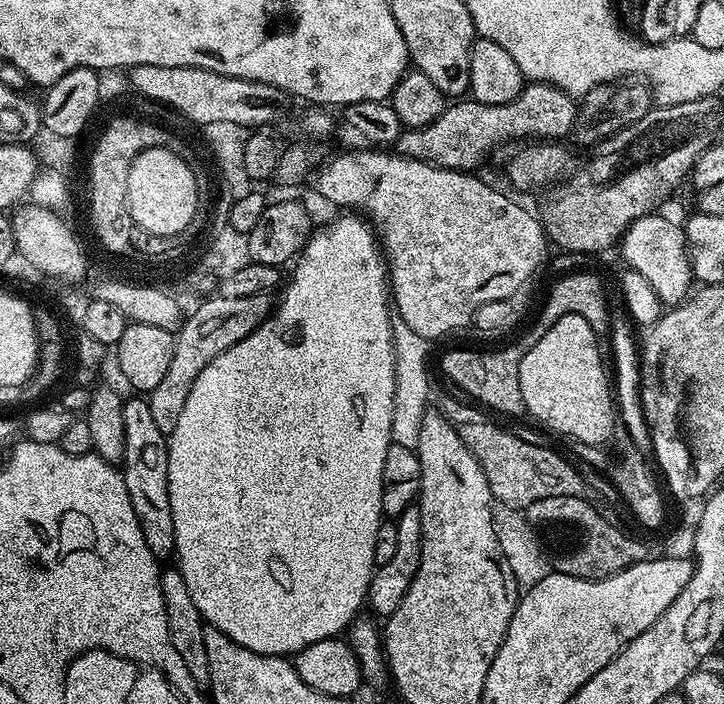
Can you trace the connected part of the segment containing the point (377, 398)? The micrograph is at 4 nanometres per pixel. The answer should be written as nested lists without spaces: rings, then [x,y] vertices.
[[[354,214],[350,220],[343,220],[340,216],[332,224],[317,227],[311,233],[291,268],[292,277],[288,285],[287,280],[283,285],[280,305],[277,308],[275,305],[268,319],[263,320],[249,336],[242,338],[242,342],[218,354],[218,358],[214,358],[206,370],[198,374],[190,386],[190,394],[186,394],[186,406],[182,406],[178,426],[174,426],[168,441],[168,493],[176,539],[174,559],[182,578],[186,578],[186,590],[190,590],[194,606],[198,606],[207,623],[222,630],[222,634],[229,636],[238,646],[267,656],[285,658],[306,646],[314,646],[314,642],[339,637],[343,633],[340,631],[344,627],[345,631],[361,615],[360,607],[365,607],[370,578],[378,567],[374,558],[374,542],[385,519],[382,510],[382,466],[386,462],[386,450],[393,443],[391,422],[395,416],[396,384],[390,273],[377,233],[359,215]]]

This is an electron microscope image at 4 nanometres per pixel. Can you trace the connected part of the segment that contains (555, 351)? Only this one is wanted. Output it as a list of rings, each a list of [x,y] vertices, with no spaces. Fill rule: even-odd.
[[[567,312],[538,342],[524,352],[521,360],[519,381],[522,388],[524,412],[532,415],[540,424],[545,424],[552,432],[560,436],[569,436],[577,445],[609,443],[612,430],[618,424],[618,412],[614,407],[614,388],[610,376],[604,373],[604,360],[600,357],[598,333],[590,326],[586,318],[575,312]]]

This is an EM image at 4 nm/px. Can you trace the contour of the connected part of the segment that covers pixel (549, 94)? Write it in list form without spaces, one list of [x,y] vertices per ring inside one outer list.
[[[528,82],[518,98],[505,104],[483,104],[471,98],[460,98],[449,103],[444,112],[434,118],[434,122],[421,128],[404,128],[395,142],[394,151],[398,156],[421,160],[439,168],[472,172],[503,144],[511,145],[525,138],[536,142],[556,142],[564,138],[560,136],[568,136],[576,124],[577,113],[577,101],[561,88]]]

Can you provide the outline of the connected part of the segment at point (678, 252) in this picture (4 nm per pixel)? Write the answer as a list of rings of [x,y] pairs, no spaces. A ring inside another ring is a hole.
[[[655,212],[636,219],[621,236],[618,249],[626,262],[624,264],[640,272],[650,286],[654,286],[654,294],[658,294],[661,305],[675,306],[689,295],[694,277],[683,227],[660,215]]]

